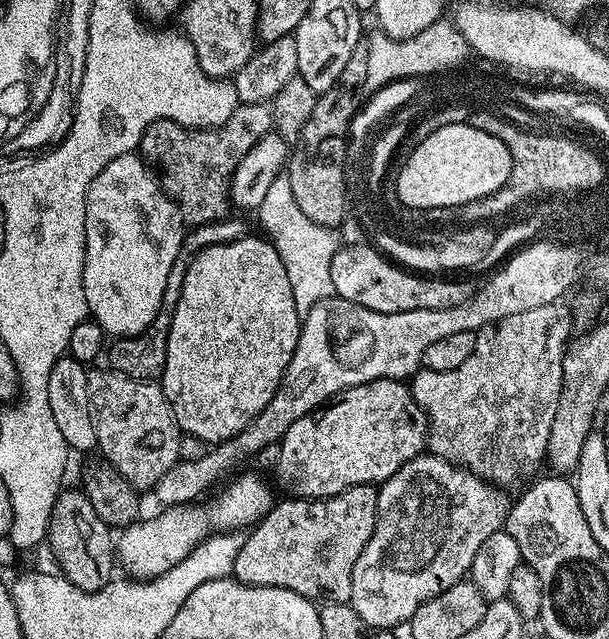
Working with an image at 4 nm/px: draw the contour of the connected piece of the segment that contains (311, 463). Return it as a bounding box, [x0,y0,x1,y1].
[275,379,427,499]

